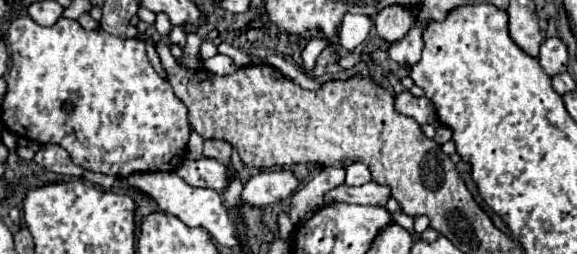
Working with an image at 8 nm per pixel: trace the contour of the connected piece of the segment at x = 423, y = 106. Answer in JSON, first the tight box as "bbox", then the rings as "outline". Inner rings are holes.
{"bbox":[395,93,439,127],"outline":[[[401,93],[395,97],[395,109],[407,117],[413,117],[419,125],[431,123],[439,127],[437,117],[433,115],[433,105],[425,97],[413,97],[411,93]]]}

